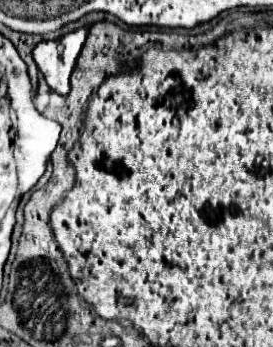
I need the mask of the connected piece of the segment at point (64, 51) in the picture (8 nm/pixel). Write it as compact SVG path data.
M88 27L66 33L54 41L42 41L34 47L34 61L52 91L66 95L70 91L70 73L86 41Z

